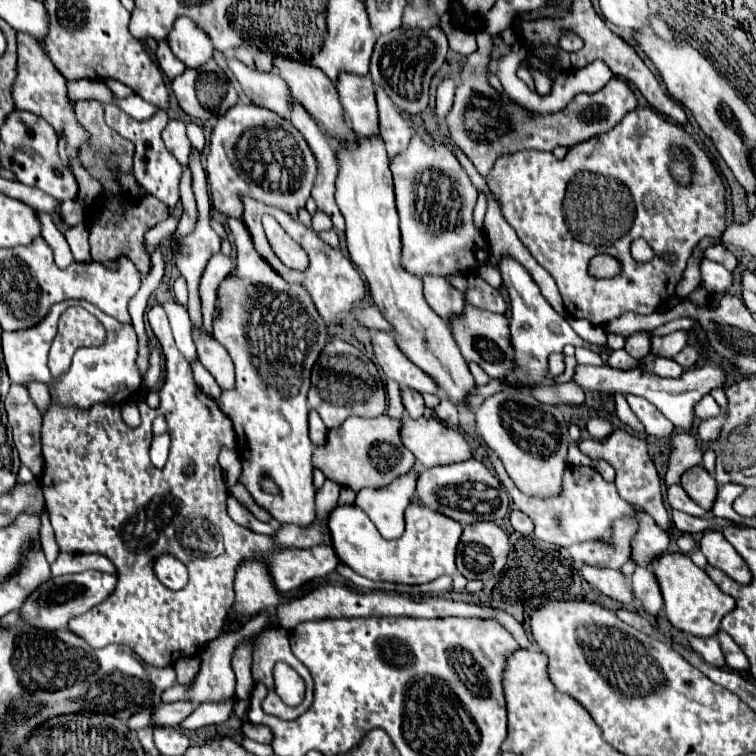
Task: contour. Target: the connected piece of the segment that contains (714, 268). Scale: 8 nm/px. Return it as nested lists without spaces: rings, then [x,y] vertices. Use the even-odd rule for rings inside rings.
[[[702,259],[700,271],[702,271],[702,285],[710,293],[724,293],[734,281],[734,277],[728,269],[724,269],[722,265],[718,265],[714,261],[708,261],[708,259]]]

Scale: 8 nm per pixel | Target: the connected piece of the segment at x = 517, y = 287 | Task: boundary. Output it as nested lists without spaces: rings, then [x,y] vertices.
[[[504,259],[500,263],[500,273],[502,273],[506,289],[510,293],[510,299],[512,299],[510,343],[512,343],[512,349],[514,349],[516,367],[510,375],[502,377],[502,381],[508,387],[512,387],[512,389],[522,389],[522,387],[530,389],[534,385],[540,385],[548,375],[548,355],[550,353],[562,353],[564,345],[586,347],[586,349],[590,349],[598,355],[602,353],[600,345],[592,345],[592,343],[586,343],[584,339],[580,339],[574,333],[574,329],[568,325],[568,321],[550,307],[550,303],[542,297],[538,285],[532,281],[530,273],[520,263],[516,263],[514,259]]]

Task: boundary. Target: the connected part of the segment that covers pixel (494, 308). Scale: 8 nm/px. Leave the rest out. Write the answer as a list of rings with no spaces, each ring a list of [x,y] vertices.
[[[468,275],[468,293],[464,297],[474,307],[502,315],[506,313],[506,301],[498,293],[498,289],[486,285],[486,281],[482,281],[478,275]]]

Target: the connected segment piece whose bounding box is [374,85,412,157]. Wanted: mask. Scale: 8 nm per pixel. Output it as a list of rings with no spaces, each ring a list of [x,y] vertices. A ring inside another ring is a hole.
[[[376,85],[374,91],[376,91],[378,113],[380,113],[380,137],[386,145],[388,155],[394,157],[394,153],[402,153],[402,149],[406,149],[406,145],[410,143],[412,129],[408,121],[402,117],[402,111],[384,93],[384,89]]]

